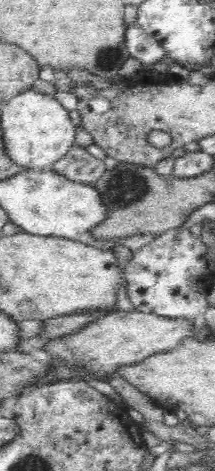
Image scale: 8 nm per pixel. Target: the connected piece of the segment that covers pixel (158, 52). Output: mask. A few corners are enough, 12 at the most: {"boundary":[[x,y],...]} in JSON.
{"boundary":[[127,25],[130,56],[152,69],[166,56],[162,45],[140,25]]}

